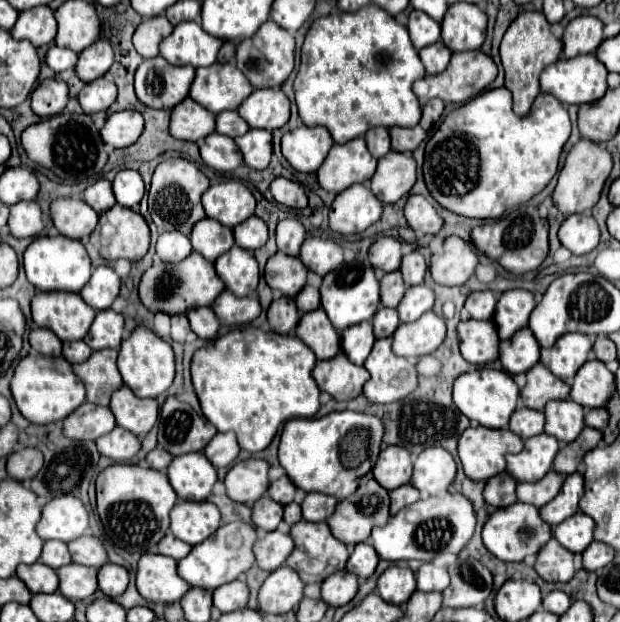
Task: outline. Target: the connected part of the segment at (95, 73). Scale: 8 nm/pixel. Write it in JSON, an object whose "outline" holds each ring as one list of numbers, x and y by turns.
{"outline":[[99,39,95,41,95,45,89,45,83,53,79,53,75,73,83,83,89,83,103,77,111,65,113,65,113,49,107,41]]}

